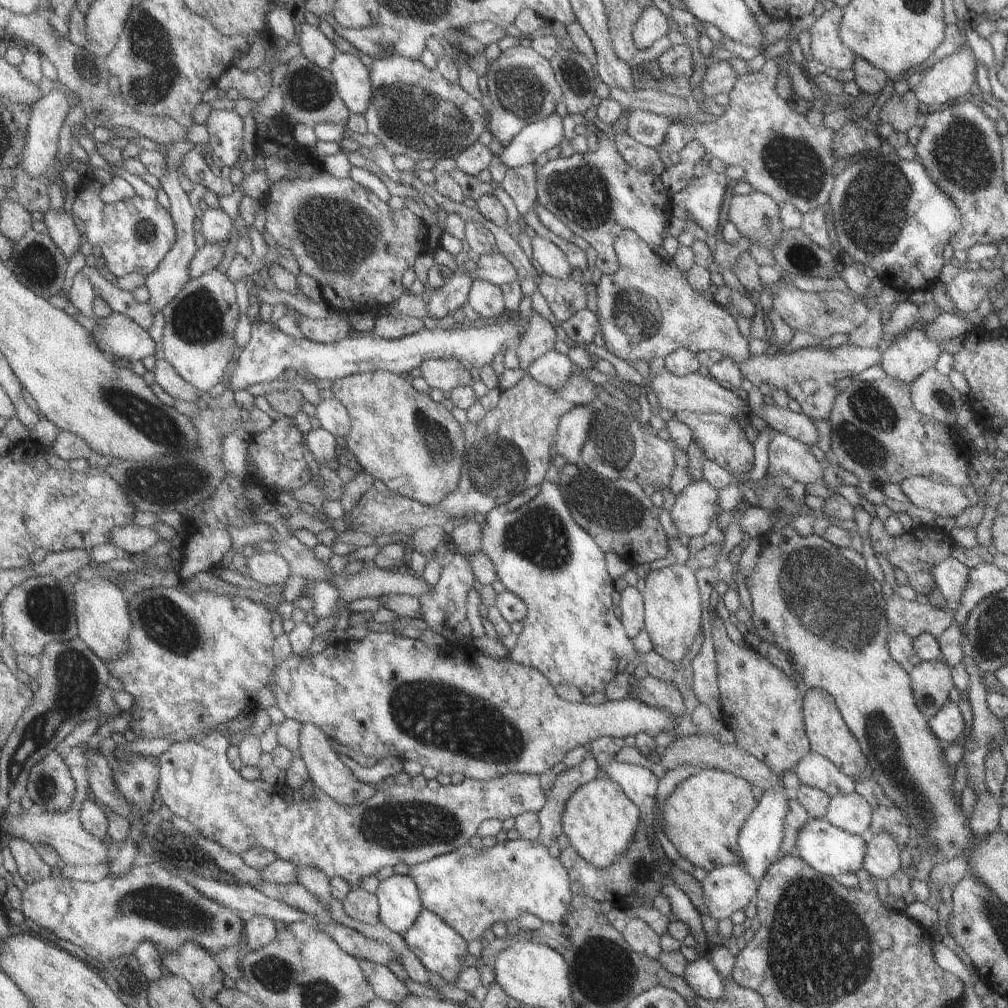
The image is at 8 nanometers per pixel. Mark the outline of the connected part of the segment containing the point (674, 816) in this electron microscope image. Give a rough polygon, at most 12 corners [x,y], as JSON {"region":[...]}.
{"region":[[697,769],[664,806],[680,856],[708,872],[739,862],[758,803],[747,780]]}

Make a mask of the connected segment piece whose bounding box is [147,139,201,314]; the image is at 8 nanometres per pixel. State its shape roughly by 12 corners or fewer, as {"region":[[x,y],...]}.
{"region":[[187,139],[164,147],[169,167],[160,182],[177,221],[177,246],[147,278],[159,314],[191,279],[196,206],[182,186]]}

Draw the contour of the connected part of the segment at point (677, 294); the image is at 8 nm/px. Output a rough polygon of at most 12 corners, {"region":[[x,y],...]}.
{"region":[[624,229],[618,268],[596,282],[596,305],[636,290],[660,306],[658,330],[607,348],[628,363],[677,348],[748,358],[736,319]]}

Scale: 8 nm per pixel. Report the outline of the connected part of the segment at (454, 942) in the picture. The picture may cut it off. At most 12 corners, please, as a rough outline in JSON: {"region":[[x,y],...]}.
{"region":[[426,909],[405,939],[423,965],[457,984],[470,941]]}

